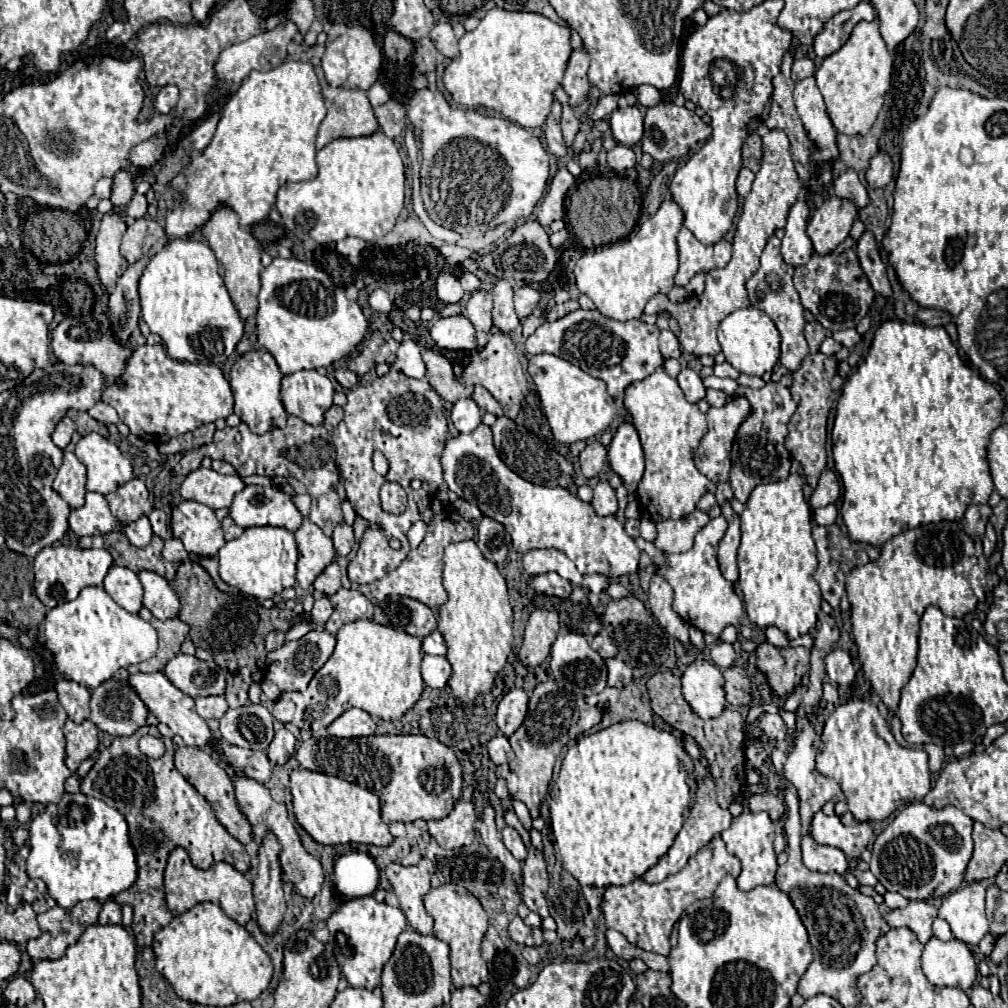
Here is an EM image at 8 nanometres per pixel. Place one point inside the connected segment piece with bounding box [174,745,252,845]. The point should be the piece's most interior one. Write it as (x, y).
(204, 772)

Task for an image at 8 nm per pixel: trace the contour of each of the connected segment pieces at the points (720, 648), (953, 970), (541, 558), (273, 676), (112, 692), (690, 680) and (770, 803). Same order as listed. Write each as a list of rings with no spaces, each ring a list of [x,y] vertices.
[[[723,641],[715,644],[711,649],[710,656],[713,662],[721,668],[729,667],[736,659],[736,653],[733,645]]]
[[[932,937],[922,951],[922,971],[930,983],[962,991],[968,991],[978,975],[972,951],[956,937],[950,941]]]
[[[530,549],[528,553],[524,553],[522,563],[524,563],[526,573],[532,577],[540,575],[540,573],[554,571],[560,577],[568,579],[572,585],[582,583],[582,575],[574,567],[574,563],[564,553],[560,553],[558,549]]]
[[[312,629],[298,641],[288,641],[280,649],[268,653],[268,673],[266,677],[278,685],[280,691],[304,691],[314,673],[328,661],[336,647],[336,637],[328,631]]]
[[[120,679],[104,681],[98,689],[94,689],[90,707],[90,721],[94,721],[98,729],[114,737],[134,735],[148,717],[146,705]]]
[[[694,661],[682,675],[682,695],[698,717],[720,717],[726,707],[722,671],[708,661]]]
[[[762,793],[762,795],[748,795],[748,807],[752,813],[758,813],[758,811],[766,811],[770,815],[772,821],[778,821],[784,811],[786,811],[786,805],[782,801],[782,797],[774,795],[774,793]]]

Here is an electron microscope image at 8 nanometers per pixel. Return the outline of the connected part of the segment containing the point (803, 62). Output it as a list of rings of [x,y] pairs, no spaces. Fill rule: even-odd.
[[[808,57],[796,59],[794,65],[792,65],[792,77],[798,79],[798,81],[804,79],[804,77],[812,77],[814,71],[816,71],[816,65],[814,65],[814,61],[808,59]]]

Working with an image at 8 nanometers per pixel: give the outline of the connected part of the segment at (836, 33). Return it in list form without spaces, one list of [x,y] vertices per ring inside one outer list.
[[[860,1],[860,5],[836,13],[832,19],[826,21],[824,29],[814,37],[814,53],[824,59],[838,51],[850,37],[852,29],[860,21],[874,21],[876,11],[868,1]]]

